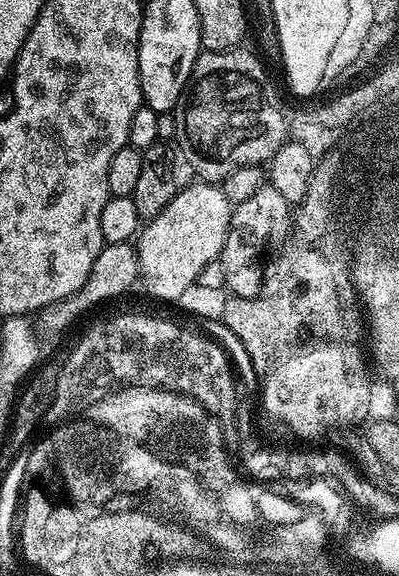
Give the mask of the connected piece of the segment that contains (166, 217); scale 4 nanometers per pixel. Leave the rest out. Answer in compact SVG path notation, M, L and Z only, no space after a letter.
M198 184L202 185L190 185L187 189L186 186L179 188L172 203L168 203L168 207L164 207L164 211L156 215L156 219L145 222L136 238L141 284L143 286L146 284L147 291L162 301L177 302L178 297L187 290L188 285L197 282L200 271L204 271L206 264L217 261L222 256L222 248L230 226L232 206L217 184Z

